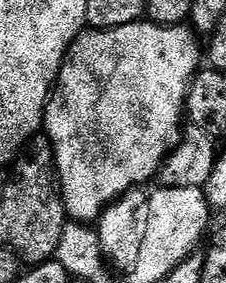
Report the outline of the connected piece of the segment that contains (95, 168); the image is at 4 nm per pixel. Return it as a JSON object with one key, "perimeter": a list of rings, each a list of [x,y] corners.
{"perimeter":[[[142,20],[123,24],[123,28],[114,30],[86,29],[71,44],[67,56],[61,65],[61,71],[57,77],[57,85],[49,96],[49,103],[45,106],[45,121],[43,123],[44,133],[49,143],[53,145],[53,154],[57,157],[56,177],[59,179],[61,201],[65,204],[66,215],[74,222],[82,224],[93,224],[101,217],[106,207],[112,205],[117,199],[123,197],[129,190],[144,187],[144,182],[149,182],[158,177],[161,173],[161,165],[170,150],[181,141],[183,119],[186,117],[185,100],[189,97],[189,85],[203,62],[203,46],[197,43],[195,35],[189,31],[188,25],[183,26],[156,26],[154,22]]]}

